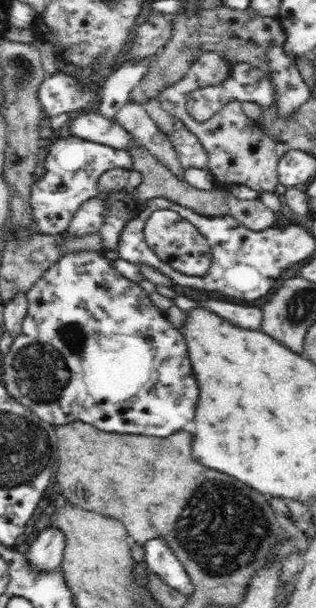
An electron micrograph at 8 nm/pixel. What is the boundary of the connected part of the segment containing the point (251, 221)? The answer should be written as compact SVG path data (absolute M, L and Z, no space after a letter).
M228 189L227 195L229 195L230 216L237 221L240 221L241 225L253 229L254 231L276 226L277 215L272 210L268 209L268 207L264 206L258 199L253 201L238 201L238 199L232 197L232 194L228 193Z

